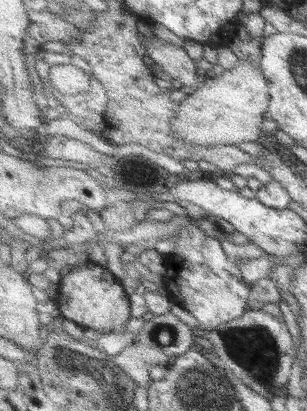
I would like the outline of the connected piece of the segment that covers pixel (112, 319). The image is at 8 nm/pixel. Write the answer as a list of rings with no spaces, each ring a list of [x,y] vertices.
[[[72,257],[66,268],[66,274],[61,275],[56,303],[62,316],[85,329],[94,329],[100,334],[124,332],[126,325],[132,319],[130,295],[126,291],[114,291],[114,289],[104,291],[104,287],[100,285],[100,271],[104,271],[104,266],[94,265],[92,259],[84,261],[84,258]]]

